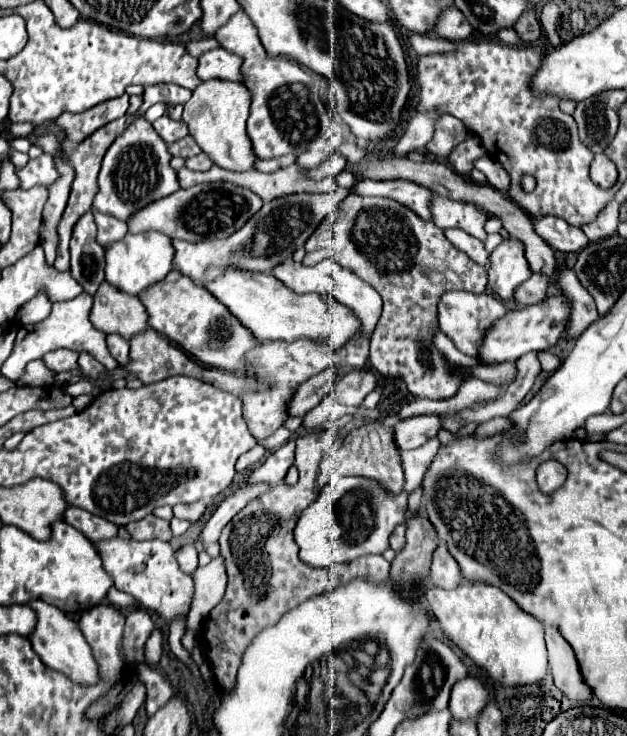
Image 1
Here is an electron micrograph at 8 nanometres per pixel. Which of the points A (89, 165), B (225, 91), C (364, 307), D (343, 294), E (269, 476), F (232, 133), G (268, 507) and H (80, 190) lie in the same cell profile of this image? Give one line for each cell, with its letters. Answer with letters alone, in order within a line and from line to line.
A H
B F
C D
E
G

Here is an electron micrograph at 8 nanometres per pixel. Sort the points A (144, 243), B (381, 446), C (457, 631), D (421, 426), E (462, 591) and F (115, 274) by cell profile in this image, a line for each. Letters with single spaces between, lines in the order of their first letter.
A F
B
C E
D

